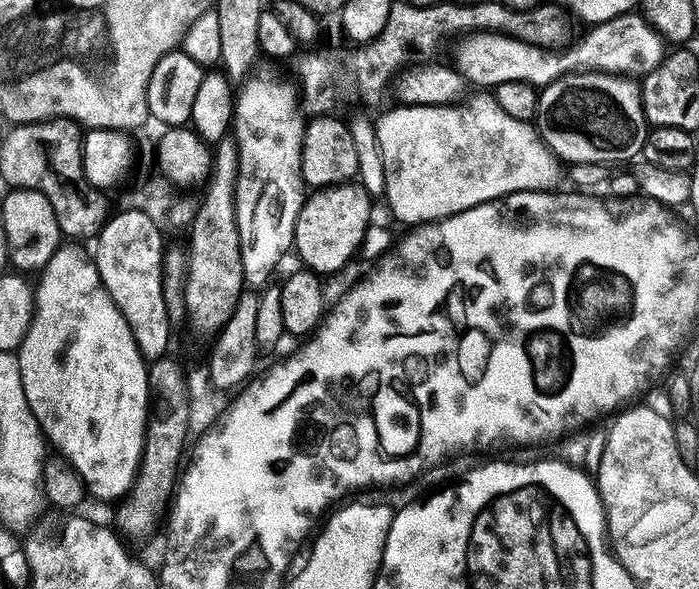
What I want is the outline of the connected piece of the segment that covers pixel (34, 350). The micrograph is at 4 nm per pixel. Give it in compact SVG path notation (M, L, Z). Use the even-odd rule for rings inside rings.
M64 242L56 249L56 253L39 269L40 281L34 284L34 307L32 321L26 330L24 340L18 349L20 373L22 374L22 390L26 390L26 402L38 422L44 439L49 445L52 444L59 455L64 456L78 470L78 474L84 480L86 492L89 497L97 496L100 500L119 501L132 489L132 481L140 471L140 459L144 449L144 432L148 429L150 415L150 393L148 391L148 364L144 356L138 350L134 342L134 334L130 334L130 326L126 326L126 318L122 318L122 310L114 306L114 298L106 290L102 278L96 269L96 261L91 255L88 256L79 248L79 243Z

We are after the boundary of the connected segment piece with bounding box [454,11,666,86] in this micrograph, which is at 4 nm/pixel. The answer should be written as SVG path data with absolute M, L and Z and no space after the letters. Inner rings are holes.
M635 11L591 25L587 31L580 41L577 39L563 50L539 48L537 44L527 44L515 40L513 36L503 36L501 32L475 31L461 39L464 41L456 48L454 67L469 85L495 86L502 82L525 81L543 86L552 84L570 72L613 72L616 76L643 78L664 61L664 37L659 36L643 15Z

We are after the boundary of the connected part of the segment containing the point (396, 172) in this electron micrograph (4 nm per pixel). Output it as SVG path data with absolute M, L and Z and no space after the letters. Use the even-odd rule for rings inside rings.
M495 95L472 96L450 104L409 104L407 106L395 106L389 112L384 112L380 117L375 117L377 144L380 147L382 166L385 168L385 188L383 199L392 211L393 221L400 220L404 226L428 224L432 220L444 220L448 216L458 214L462 210L470 210L479 204L485 204L491 200L502 200L515 192L546 192L557 187L560 180L561 161L548 149L546 142L540 137L539 131L529 121L510 118L502 106L498 106Z

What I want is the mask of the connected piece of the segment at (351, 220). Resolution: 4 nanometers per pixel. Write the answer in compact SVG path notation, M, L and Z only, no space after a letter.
M359 182L347 184L332 184L329 188L317 188L305 199L302 210L298 214L296 223L296 243L294 251L300 256L305 269L317 274L324 272L336 272L348 264L348 259L355 257L360 250L360 243L369 226L370 210L373 206L373 197L369 196L367 190Z

